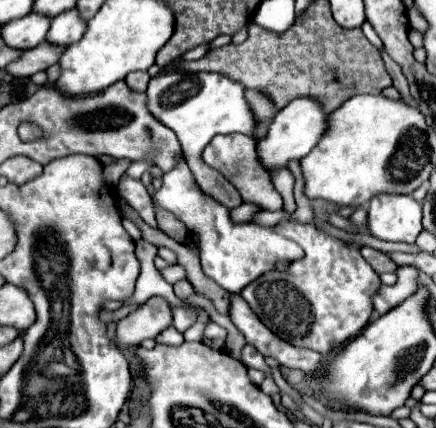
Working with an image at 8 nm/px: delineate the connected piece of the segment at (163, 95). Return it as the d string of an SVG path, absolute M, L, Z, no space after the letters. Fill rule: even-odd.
M170 72L150 78L148 82L148 108L150 112L168 128L172 128L182 144L182 152L186 162L200 186L202 192L214 196L226 208L236 208L240 204L240 194L236 188L220 176L216 170L204 166L200 152L216 134L234 134L242 132L254 136L256 118L248 108L248 100L244 98L246 88L240 82L230 80L218 72Z

